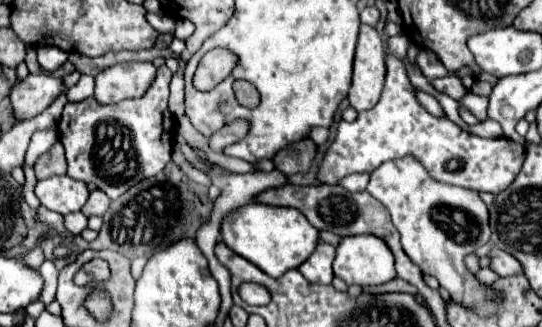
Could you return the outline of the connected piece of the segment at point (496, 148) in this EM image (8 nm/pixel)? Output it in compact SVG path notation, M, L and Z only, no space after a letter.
M394 36L388 40L390 56L386 58L388 74L378 104L360 112L354 122L340 122L334 144L330 146L320 166L318 178L326 184L338 184L344 176L354 172L372 172L386 160L414 154L436 180L470 188L476 192L500 194L518 176L524 162L524 146L508 138L480 138L452 124L448 118L436 118L416 102L414 86L410 84L402 56L406 56L410 40Z

